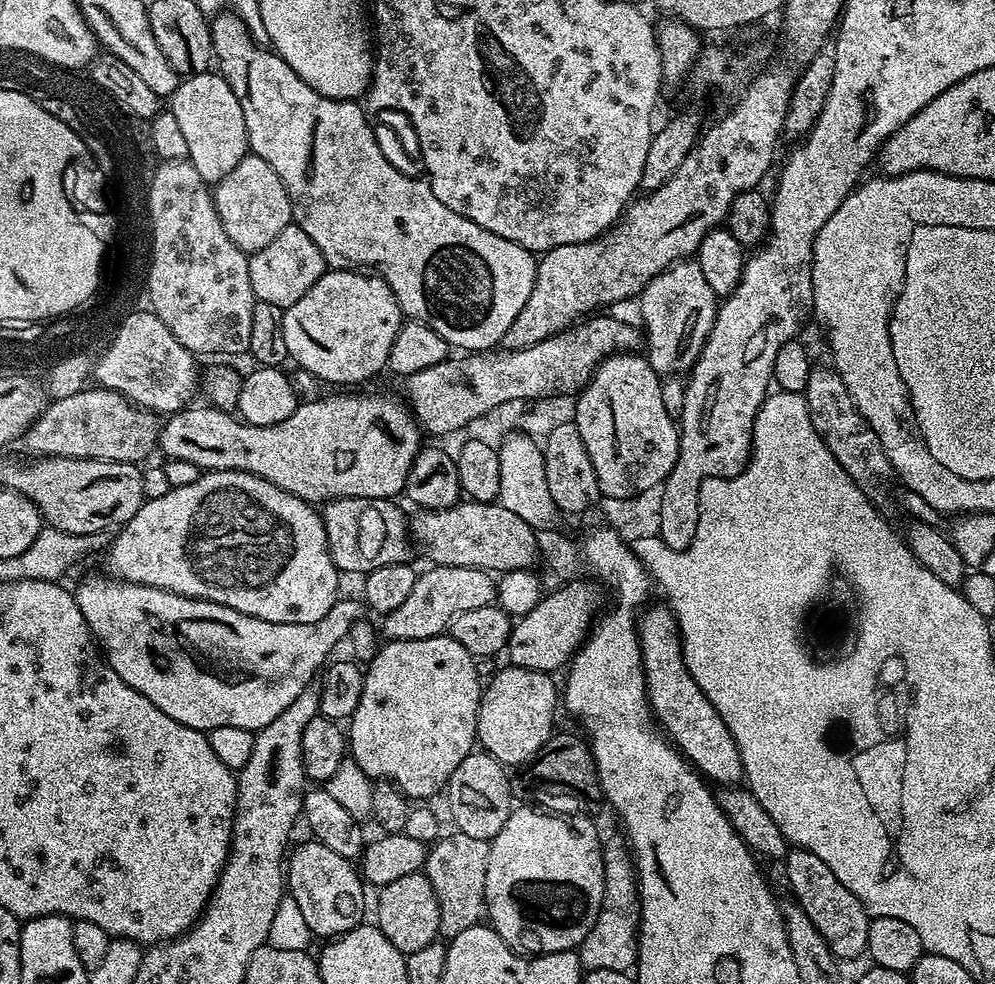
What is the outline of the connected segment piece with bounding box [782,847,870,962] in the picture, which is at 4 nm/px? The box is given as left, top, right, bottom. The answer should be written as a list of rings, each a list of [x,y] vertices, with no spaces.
[[[793,847],[783,861],[784,876],[788,879],[788,888],[798,907],[805,912],[818,930],[827,946],[840,962],[852,960],[855,956],[864,956],[868,951],[868,922],[869,915],[864,909],[864,903],[838,878],[834,878],[834,870],[822,862],[814,854],[810,854],[805,848]]]

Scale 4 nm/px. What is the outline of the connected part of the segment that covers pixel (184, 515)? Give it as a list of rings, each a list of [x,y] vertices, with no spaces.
[[[218,470],[217,472],[205,471],[190,486],[171,487],[169,492],[162,497],[153,500],[145,499],[144,505],[117,531],[116,538],[111,548],[106,552],[108,557],[107,571],[113,577],[128,580],[132,584],[145,584],[151,588],[161,588],[167,592],[173,592],[179,596],[192,596],[195,600],[209,600],[230,606],[242,614],[250,614],[262,618],[262,622],[278,622],[279,624],[313,624],[322,618],[334,606],[338,599],[336,592],[340,588],[341,573],[336,564],[330,558],[330,550],[326,542],[326,530],[324,529],[324,519],[308,501],[282,490],[278,486],[271,484],[269,480],[258,478],[249,472],[239,472],[238,470]]]

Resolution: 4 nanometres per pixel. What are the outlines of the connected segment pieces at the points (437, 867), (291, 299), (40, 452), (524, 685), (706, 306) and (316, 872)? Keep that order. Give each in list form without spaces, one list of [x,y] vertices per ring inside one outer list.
[[[456,831],[449,836],[441,836],[429,847],[428,856],[422,869],[428,877],[430,886],[434,886],[434,894],[438,898],[440,911],[440,936],[451,938],[462,934],[462,930],[470,930],[470,926],[481,923],[486,912],[484,891],[486,890],[486,866],[490,858],[489,842],[470,838],[469,835]]]
[[[295,222],[288,224],[274,242],[262,246],[262,250],[248,256],[248,269],[250,270],[250,286],[254,290],[257,300],[270,302],[274,306],[289,308],[318,278],[326,271],[324,255],[318,246],[314,246],[310,234],[299,228]]]
[[[89,386],[70,398],[53,399],[43,414],[22,437],[22,445],[32,458],[61,456],[62,458],[90,458],[114,462],[141,462],[157,447],[161,421],[157,413],[148,412],[108,388]]]
[[[504,666],[483,685],[480,709],[476,719],[476,738],[479,747],[502,765],[527,765],[532,757],[554,735],[552,723],[558,712],[558,684],[547,672],[529,668]]]
[[[689,258],[671,264],[645,286],[638,303],[640,316],[644,319],[642,328],[646,333],[646,348],[648,344],[646,358],[652,369],[662,378],[691,373],[706,346],[718,307],[717,294],[710,290],[710,282],[706,282],[700,263]]]
[[[313,838],[297,843],[292,849],[286,860],[286,892],[298,902],[309,933],[313,937],[335,938],[360,927],[365,919],[366,884],[357,865]]]

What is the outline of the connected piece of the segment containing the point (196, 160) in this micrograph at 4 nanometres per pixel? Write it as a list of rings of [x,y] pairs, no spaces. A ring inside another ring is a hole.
[[[209,70],[197,76],[183,77],[175,94],[170,97],[170,110],[174,118],[178,118],[178,126],[186,138],[188,159],[204,180],[215,182],[226,178],[226,174],[230,174],[230,170],[234,170],[234,166],[249,155],[248,131],[242,106],[219,71]]]

